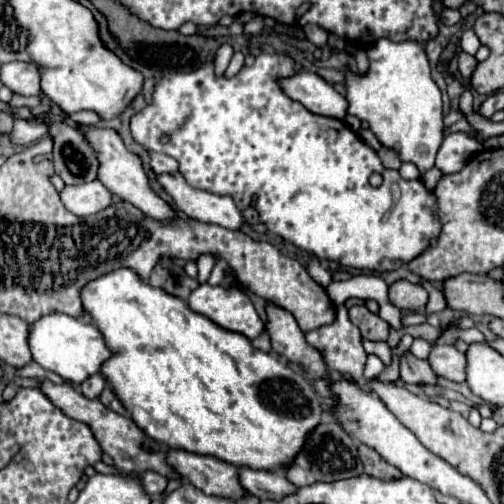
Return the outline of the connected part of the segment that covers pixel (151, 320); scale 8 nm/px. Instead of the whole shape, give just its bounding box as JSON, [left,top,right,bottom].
[81,268,323,470]

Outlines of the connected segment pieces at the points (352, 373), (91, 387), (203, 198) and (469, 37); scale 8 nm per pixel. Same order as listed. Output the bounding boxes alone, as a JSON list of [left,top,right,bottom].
[[305,306,367,384],[81,374,105,398],[157,172,243,230],[461,30,481,56]]

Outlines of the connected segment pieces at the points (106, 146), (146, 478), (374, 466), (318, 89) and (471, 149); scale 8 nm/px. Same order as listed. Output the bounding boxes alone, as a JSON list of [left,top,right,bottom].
[[77,124,175,220],[141,472,169,498],[359,444,403,480],[281,72,347,120],[435,132,483,174]]

